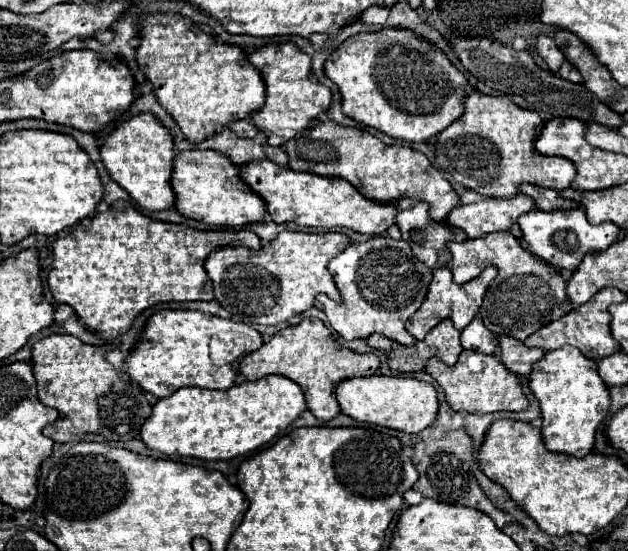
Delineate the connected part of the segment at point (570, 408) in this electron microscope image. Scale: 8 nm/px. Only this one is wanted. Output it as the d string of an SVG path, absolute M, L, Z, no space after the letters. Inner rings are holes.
M566 346L546 352L540 364L532 368L530 388L540 400L542 436L552 452L584 458L592 452L596 428L606 418L610 408L610 394L604 380L598 376L596 362L586 358L578 348Z

